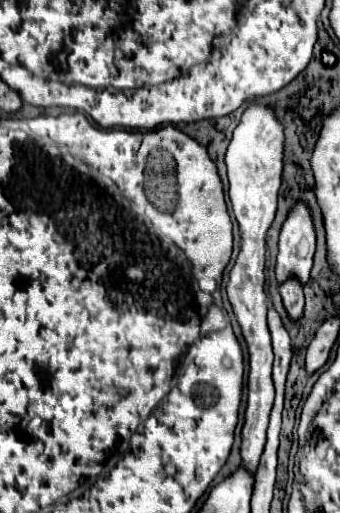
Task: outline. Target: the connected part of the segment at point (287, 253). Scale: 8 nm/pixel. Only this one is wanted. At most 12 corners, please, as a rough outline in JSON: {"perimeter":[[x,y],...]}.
{"perimeter":[[291,207],[277,255],[277,281],[305,285],[315,253],[311,207]]}

